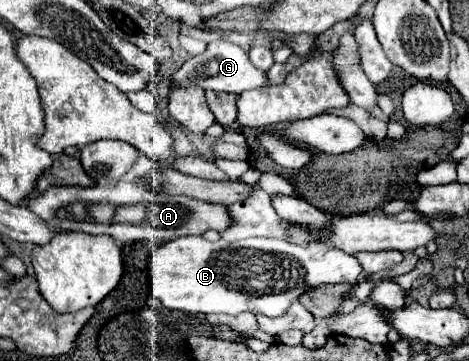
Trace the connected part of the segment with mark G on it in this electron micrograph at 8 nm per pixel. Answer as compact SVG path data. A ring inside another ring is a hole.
M216 39L212 41L206 51L198 57L190 57L174 75L172 75L172 81L180 83L180 85L198 85L202 89L212 89L212 91L224 91L224 93L242 93L242 91L248 91L248 89L258 89L258 87L266 87L270 85L268 83L268 75L266 71L260 71L256 67L252 67L252 61L250 61L250 55L230 43L230 41L224 41L224 39Z

